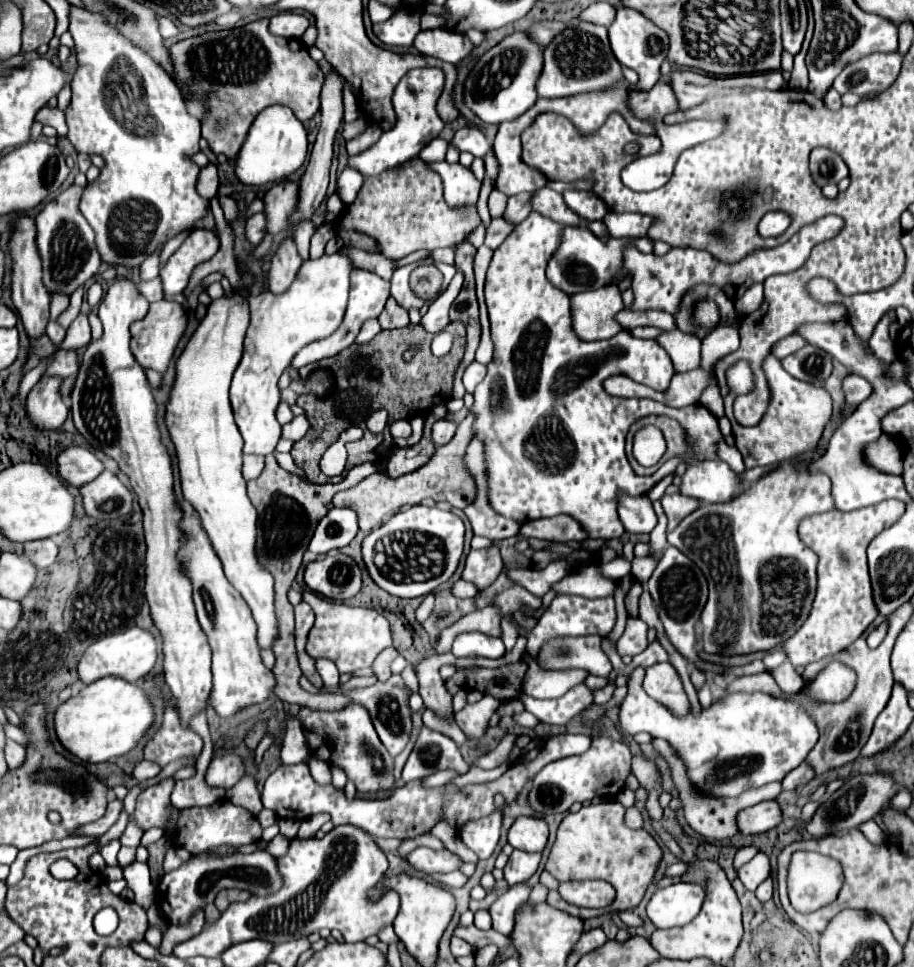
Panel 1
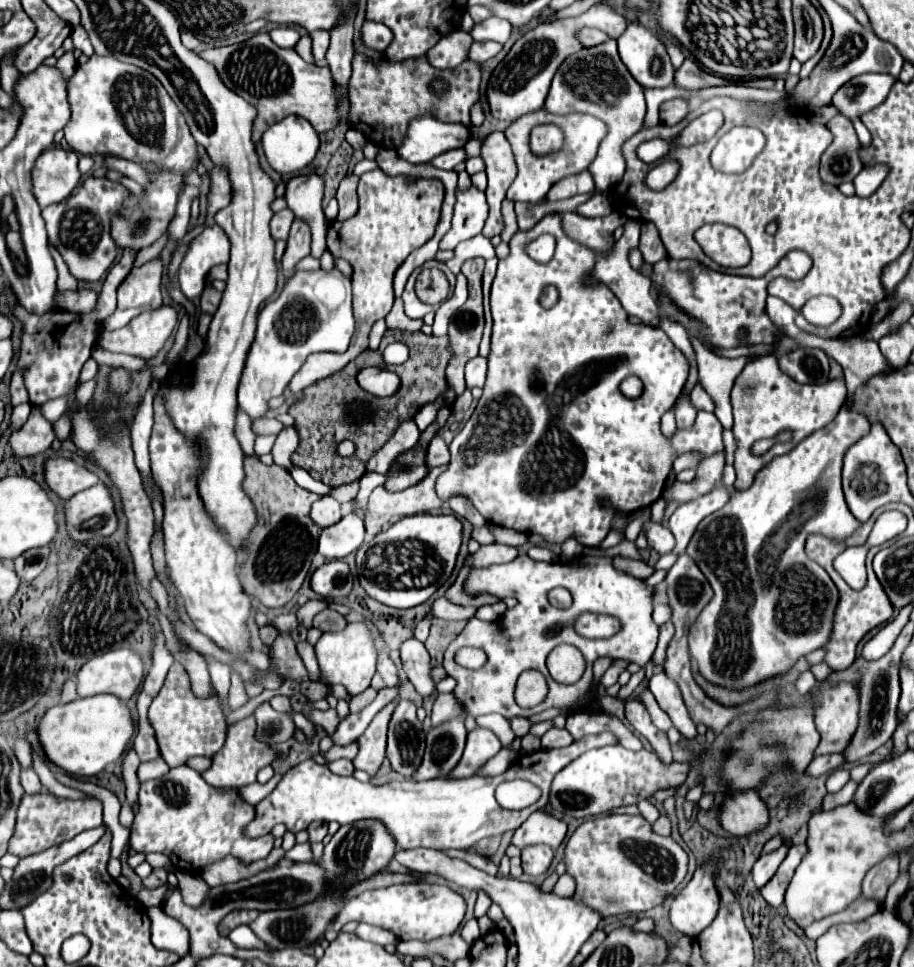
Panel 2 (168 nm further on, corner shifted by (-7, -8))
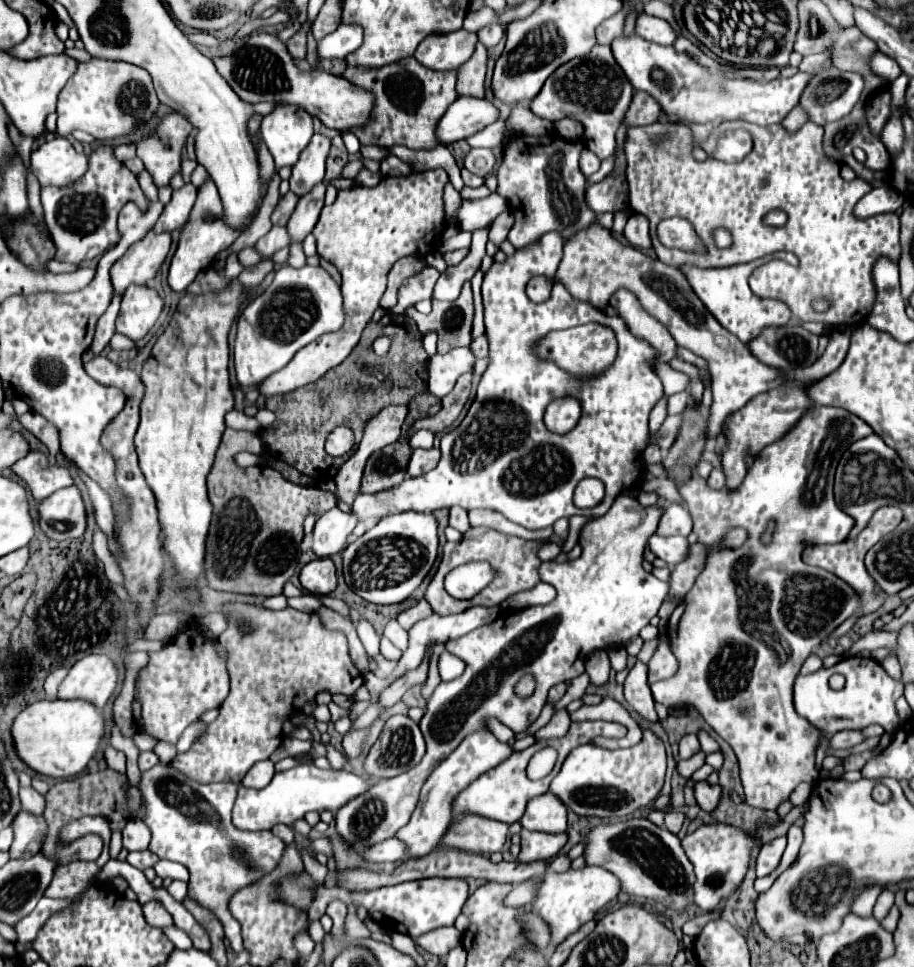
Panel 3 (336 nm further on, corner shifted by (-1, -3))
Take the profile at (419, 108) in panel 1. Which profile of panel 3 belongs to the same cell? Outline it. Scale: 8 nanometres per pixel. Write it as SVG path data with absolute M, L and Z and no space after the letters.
M458 97L438 123L438 143L450 145L454 141L468 139L470 135L482 131L486 125L494 123L498 115L498 109L488 99Z

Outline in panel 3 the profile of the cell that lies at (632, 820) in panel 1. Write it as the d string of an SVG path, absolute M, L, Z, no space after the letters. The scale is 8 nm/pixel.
M666 813L664 827L666 827L670 833L678 835L678 831L680 831L680 827L682 827L684 819L686 819L686 815L684 815L684 813Z

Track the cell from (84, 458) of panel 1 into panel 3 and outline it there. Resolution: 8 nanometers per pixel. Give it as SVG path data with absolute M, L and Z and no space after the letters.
M28 453L12 465L12 471L28 485L36 503L54 491L72 485L68 469L60 465L48 465L48 459L42 453Z

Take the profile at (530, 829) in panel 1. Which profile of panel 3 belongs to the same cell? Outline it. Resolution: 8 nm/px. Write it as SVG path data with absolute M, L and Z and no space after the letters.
M544 793L536 797L526 807L520 823L528 831L544 831L544 833L562 833L566 831L566 805L554 797L554 793Z

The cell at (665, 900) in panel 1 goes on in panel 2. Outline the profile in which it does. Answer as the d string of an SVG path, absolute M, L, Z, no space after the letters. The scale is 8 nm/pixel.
M710 866L696 868L692 880L674 894L668 920L674 930L696 938L716 916L720 896Z

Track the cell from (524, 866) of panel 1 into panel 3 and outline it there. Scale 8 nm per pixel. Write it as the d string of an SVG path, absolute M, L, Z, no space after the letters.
M522 829L520 835L522 835L522 849L518 855L520 861L552 859L568 841L566 833L538 833Z

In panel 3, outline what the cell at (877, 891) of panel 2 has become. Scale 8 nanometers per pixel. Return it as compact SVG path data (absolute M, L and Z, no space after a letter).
M874 885L874 887L868 887L866 893L858 895L858 899L856 899L854 905L852 905L852 911L854 911L856 915L864 915L864 917L872 915L872 907L874 907L876 897L880 895L880 891L882 891L882 889L878 889L876 885Z

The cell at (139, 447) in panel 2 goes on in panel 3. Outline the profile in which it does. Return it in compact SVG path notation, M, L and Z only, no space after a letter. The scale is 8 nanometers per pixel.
M114 333L114 335L112 335L112 339L110 339L110 347L112 347L112 349L118 350L138 350L138 347L134 341L130 341L130 339L122 337L120 333Z

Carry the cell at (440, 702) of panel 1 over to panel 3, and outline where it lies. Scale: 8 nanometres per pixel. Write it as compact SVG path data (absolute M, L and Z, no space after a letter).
M392 619L386 627L384 627L384 637L388 637L398 649L406 649L408 645L408 633L400 627L400 623L396 619Z

